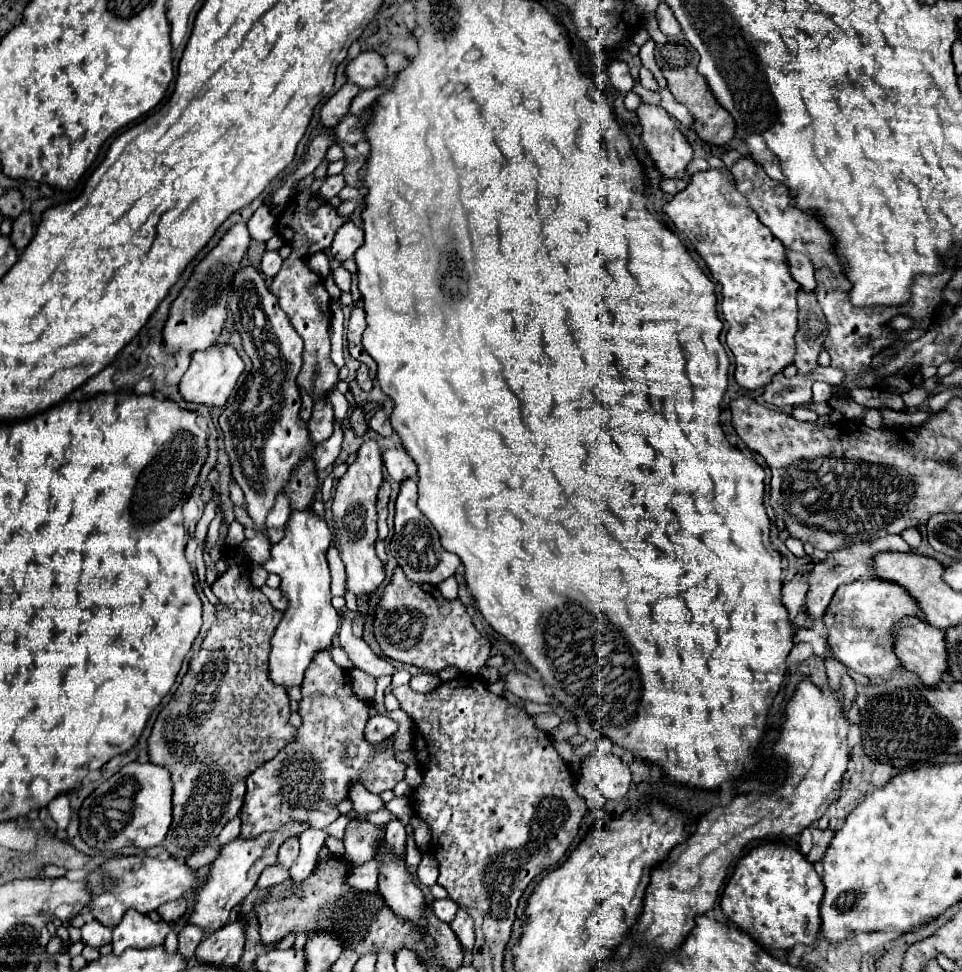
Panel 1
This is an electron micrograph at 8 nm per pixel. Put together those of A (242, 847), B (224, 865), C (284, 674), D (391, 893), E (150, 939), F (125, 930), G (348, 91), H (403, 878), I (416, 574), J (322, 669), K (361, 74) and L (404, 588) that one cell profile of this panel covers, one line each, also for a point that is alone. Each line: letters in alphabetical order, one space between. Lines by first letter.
A B
C
D H
E F
G
I
J
K
L

